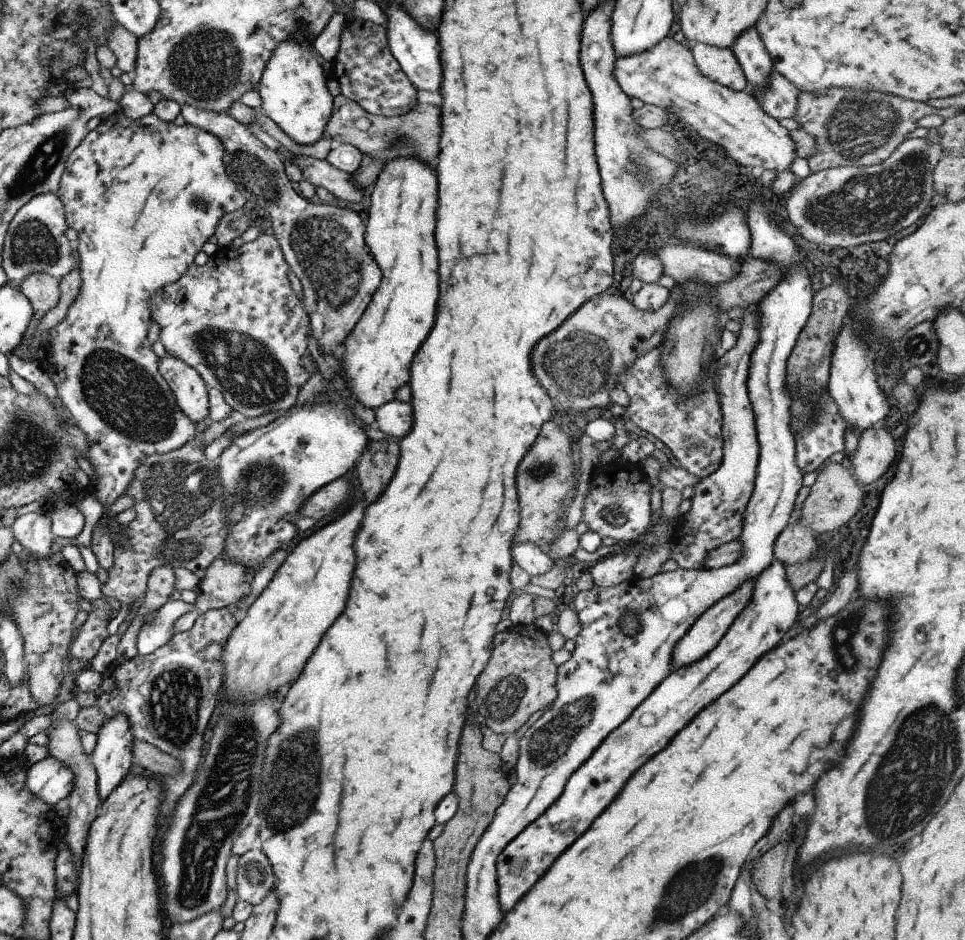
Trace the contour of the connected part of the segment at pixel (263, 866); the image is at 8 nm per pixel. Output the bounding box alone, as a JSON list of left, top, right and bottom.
[235,845,275,906]

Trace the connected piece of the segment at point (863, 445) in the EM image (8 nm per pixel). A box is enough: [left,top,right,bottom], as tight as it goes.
[852,424,895,486]

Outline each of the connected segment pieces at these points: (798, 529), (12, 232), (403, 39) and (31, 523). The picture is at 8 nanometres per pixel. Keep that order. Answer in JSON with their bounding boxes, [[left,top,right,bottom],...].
[[773,522,816,565],[2,192,74,284],[379,3,441,92],[10,512,54,559]]

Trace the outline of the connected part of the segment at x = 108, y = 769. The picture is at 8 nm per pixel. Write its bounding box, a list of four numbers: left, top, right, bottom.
[89,713,134,801]

